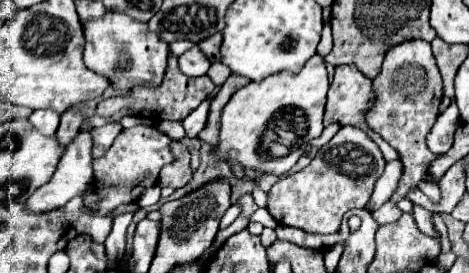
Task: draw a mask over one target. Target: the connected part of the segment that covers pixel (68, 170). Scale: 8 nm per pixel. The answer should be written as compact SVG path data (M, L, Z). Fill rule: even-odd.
M84 122L80 128L80 134L72 140L72 144L62 154L54 176L26 200L24 208L30 212L48 212L48 210L64 206L74 196L82 196L88 190L88 186L92 184L92 154L90 154L90 150L92 150L92 138L88 134L88 124Z

